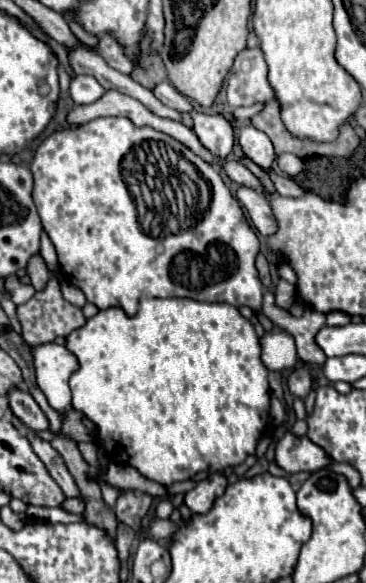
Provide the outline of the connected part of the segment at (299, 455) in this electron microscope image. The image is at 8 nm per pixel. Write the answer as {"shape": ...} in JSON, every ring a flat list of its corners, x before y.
{"shape":[[290,431,276,445,276,465,282,467,286,473,300,473,300,471,318,471,324,465,332,463,324,451,314,445,308,437,296,437]]}

